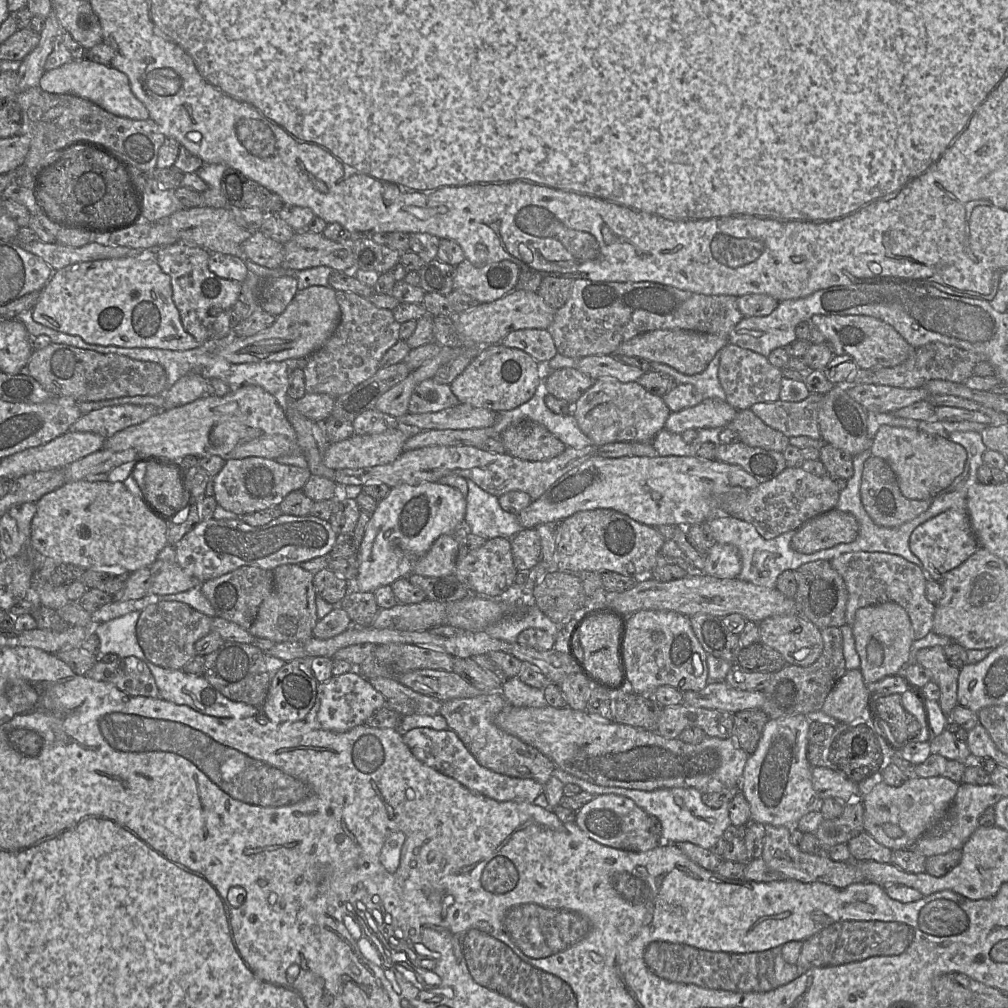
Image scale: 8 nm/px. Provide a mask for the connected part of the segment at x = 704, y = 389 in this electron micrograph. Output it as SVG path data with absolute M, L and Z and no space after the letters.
M721 351L716 353L707 368L694 375L683 374L666 364L651 362L653 371L661 372L670 376L676 384L691 384L703 396L703 399L715 398L726 401L726 395L718 379L718 370L721 359Z

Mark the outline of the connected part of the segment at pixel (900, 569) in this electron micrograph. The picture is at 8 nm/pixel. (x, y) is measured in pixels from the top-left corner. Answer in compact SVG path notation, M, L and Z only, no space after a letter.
M864 551L843 553L832 559L830 564L843 578L847 588L847 624L852 626L858 609L890 601L897 603L908 613L914 640L924 638L932 631L935 605L926 597L926 583L929 578L920 566L898 555Z

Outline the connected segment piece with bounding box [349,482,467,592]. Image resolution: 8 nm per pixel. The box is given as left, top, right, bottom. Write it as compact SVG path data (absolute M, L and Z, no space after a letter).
M439 482L402 484L391 488L388 495L377 503L367 523L363 540L356 553L358 574L354 581L349 582L350 590L374 592L381 586L391 586L399 578L408 577L412 574L414 563L430 549L439 536L461 533L466 507L466 497L458 489Z

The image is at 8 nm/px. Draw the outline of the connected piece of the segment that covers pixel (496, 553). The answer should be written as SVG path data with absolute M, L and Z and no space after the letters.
M496 537L486 540L480 548L469 550L464 558L457 559L454 574L467 588L469 595L493 598L499 597L513 584L516 573L510 539Z

